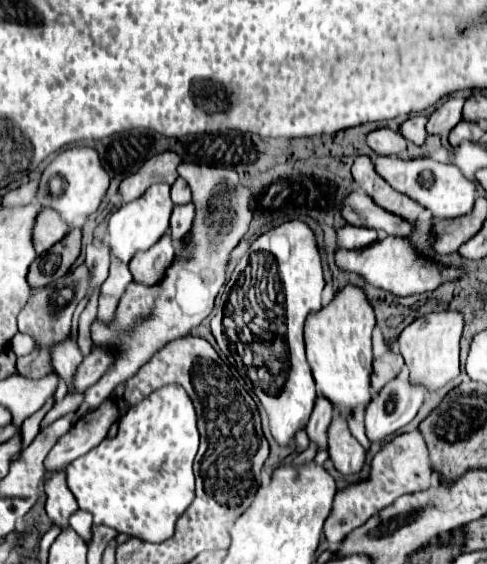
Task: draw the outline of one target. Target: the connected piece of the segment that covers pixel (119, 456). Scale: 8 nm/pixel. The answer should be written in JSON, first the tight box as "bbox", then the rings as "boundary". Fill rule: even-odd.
{"bbox":[66,385,200,543],"boundary":[[[178,385],[160,387],[120,417],[118,435],[114,439],[104,439],[98,447],[74,459],[70,467],[66,467],[70,491],[74,493],[80,509],[94,515],[96,525],[108,525],[120,533],[128,533],[150,543],[170,539],[174,535],[178,517],[194,499],[192,463],[198,451],[198,439],[200,435],[196,429],[196,411],[192,399]]]}

